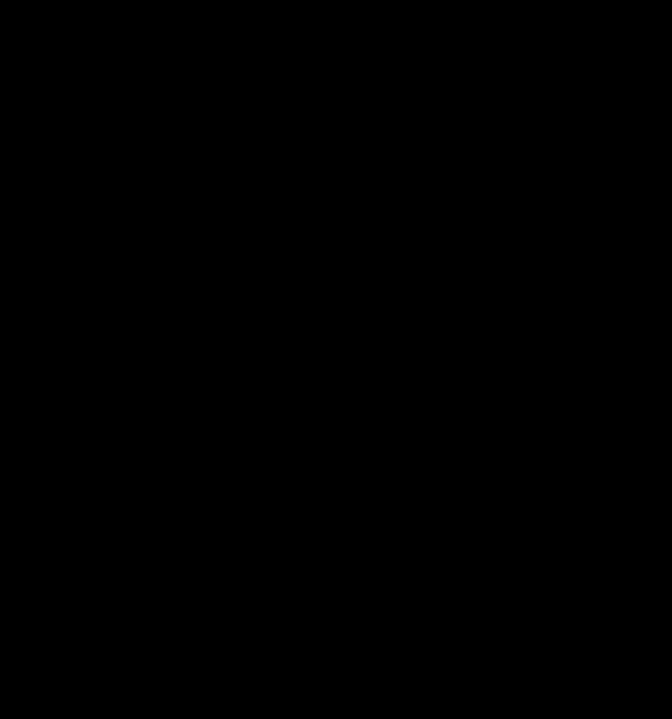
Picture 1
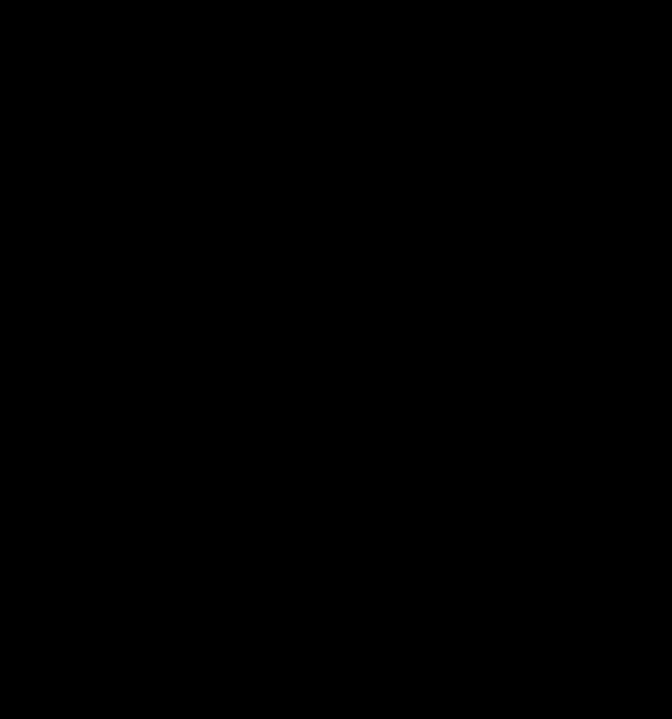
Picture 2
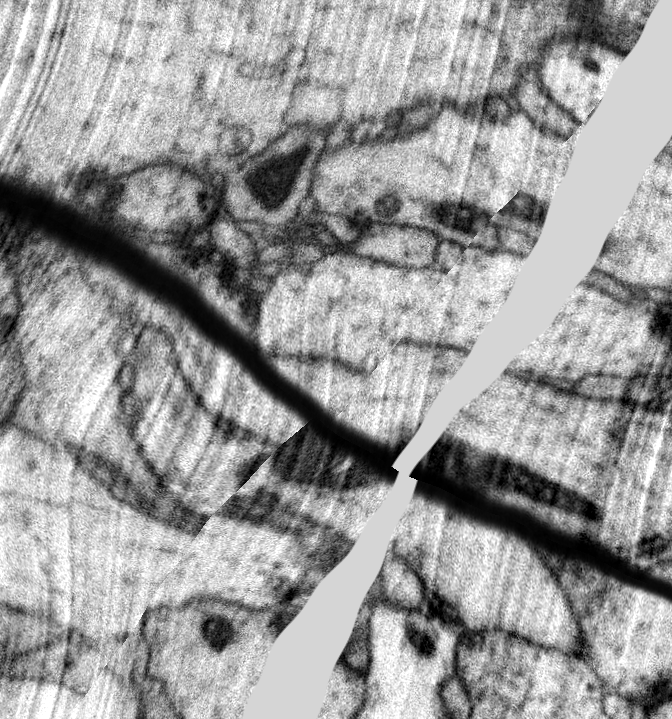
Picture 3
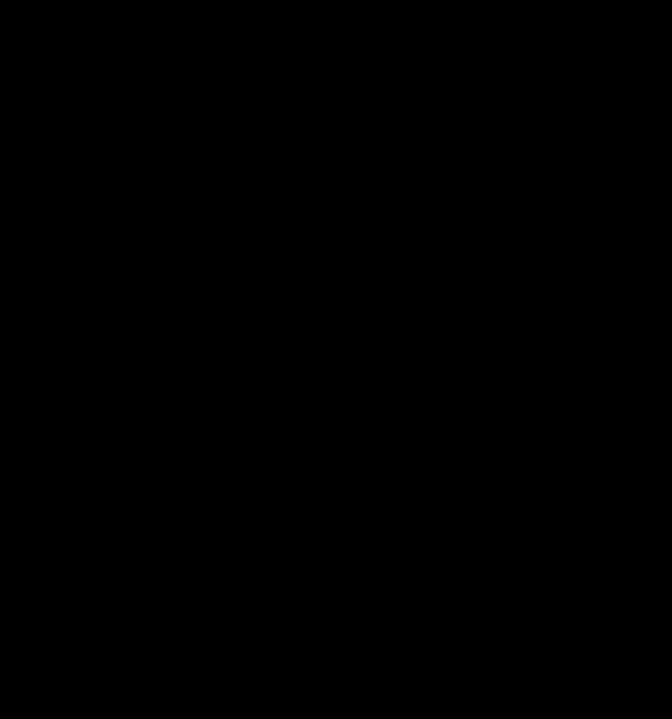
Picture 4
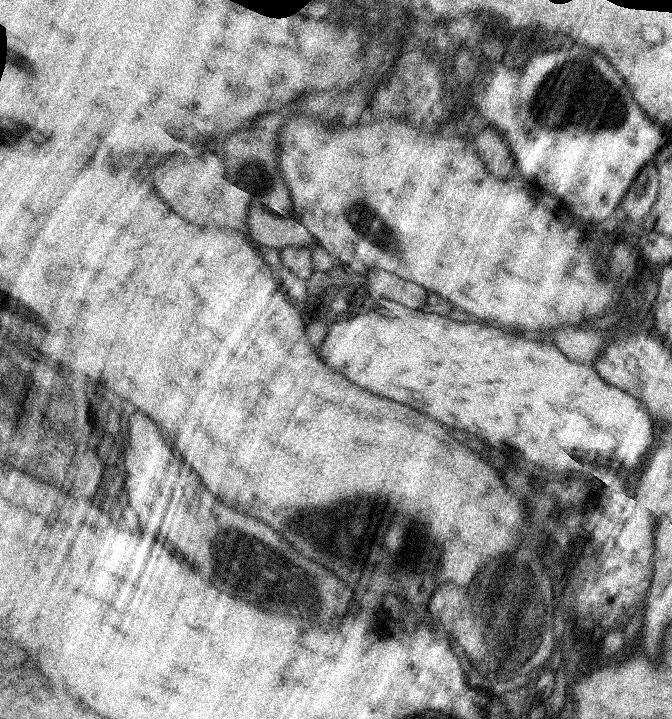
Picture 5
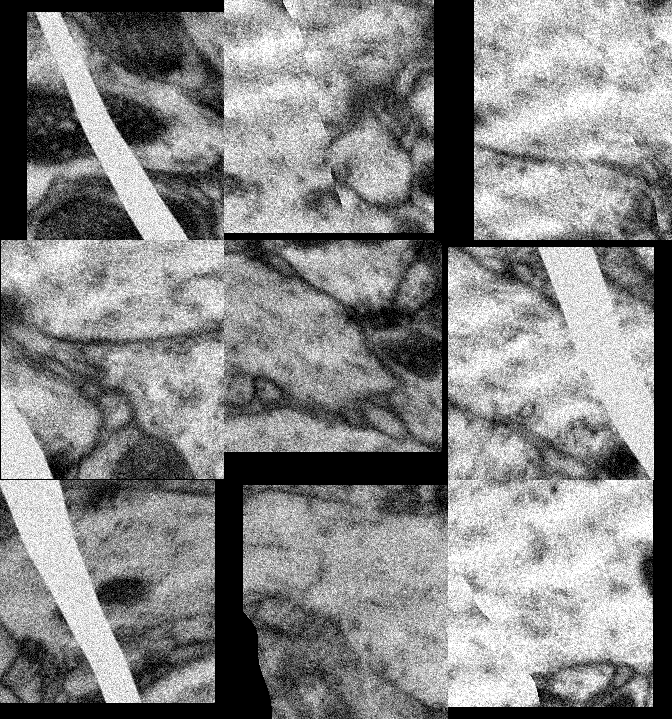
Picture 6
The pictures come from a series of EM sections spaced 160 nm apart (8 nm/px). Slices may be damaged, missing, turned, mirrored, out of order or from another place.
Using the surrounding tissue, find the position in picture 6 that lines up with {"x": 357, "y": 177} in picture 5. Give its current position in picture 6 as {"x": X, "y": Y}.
{"x": 143, "y": 563}

